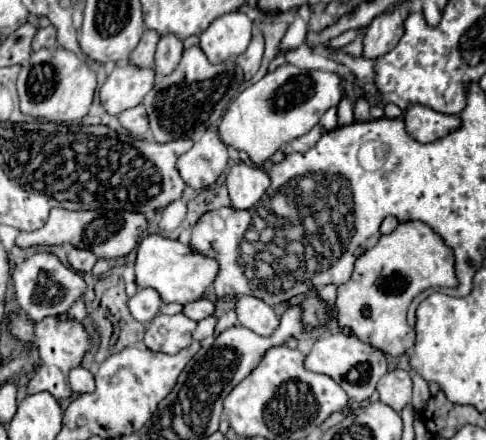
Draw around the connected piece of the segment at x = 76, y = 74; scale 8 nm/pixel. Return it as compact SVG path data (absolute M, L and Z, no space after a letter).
M43 48L39 52L33 52L31 60L21 68L21 74L17 78L21 112L47 122L73 122L83 118L89 112L95 88L95 72L65 48Z

